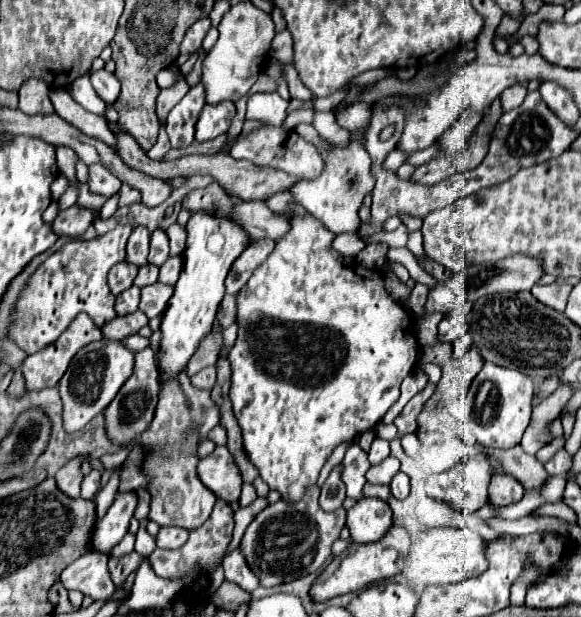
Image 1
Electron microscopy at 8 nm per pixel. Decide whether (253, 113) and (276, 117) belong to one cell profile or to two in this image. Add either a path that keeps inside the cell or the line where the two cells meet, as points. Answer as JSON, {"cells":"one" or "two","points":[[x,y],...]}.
{"cells":"one","points":[[265,112]]}

